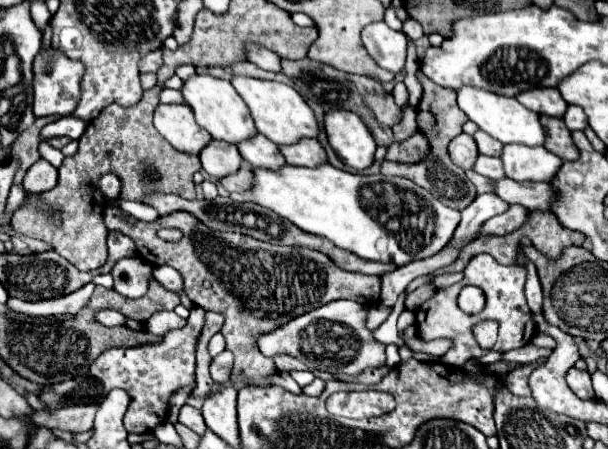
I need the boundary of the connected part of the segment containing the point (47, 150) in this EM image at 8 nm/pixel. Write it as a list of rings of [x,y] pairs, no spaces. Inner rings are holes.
[[[41,142],[39,144],[39,154],[41,154],[41,158],[45,158],[45,160],[49,160],[55,168],[59,168],[61,166],[61,162],[63,162],[63,154],[61,154],[61,150],[57,150],[57,148],[53,148],[51,144],[47,144],[47,142]]]

